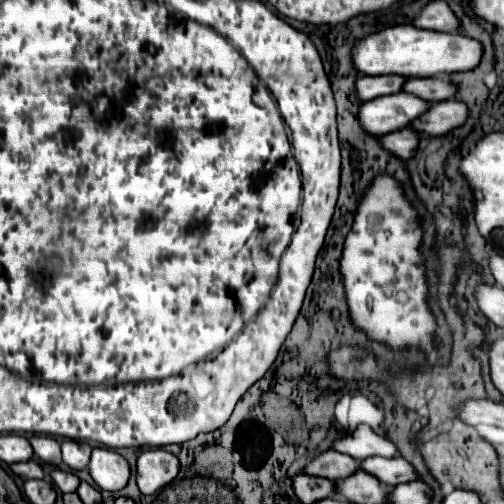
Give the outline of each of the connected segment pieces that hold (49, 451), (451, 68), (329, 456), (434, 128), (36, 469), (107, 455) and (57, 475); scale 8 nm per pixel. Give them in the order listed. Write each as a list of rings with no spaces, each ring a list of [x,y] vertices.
[[[33,436],[31,440],[31,446],[35,450],[35,454],[47,462],[47,464],[53,464],[53,466],[59,466],[63,460],[61,460],[61,450],[59,450],[59,442],[51,436]]]
[[[413,24],[389,26],[373,36],[367,36],[353,48],[355,68],[363,74],[399,74],[407,78],[427,78],[439,74],[455,74],[479,66],[483,46],[479,40],[463,34],[443,34],[423,30]]]
[[[329,450],[329,452],[323,452],[321,456],[317,456],[307,468],[305,468],[305,474],[311,474],[311,476],[325,476],[329,480],[343,480],[351,474],[355,474],[361,466],[361,462],[347,456],[347,454],[341,454],[341,452],[335,452],[335,450]]]
[[[453,98],[453,100],[431,104],[431,108],[421,118],[417,118],[411,126],[421,134],[439,136],[463,126],[467,118],[469,118],[467,104]]]
[[[29,460],[29,462],[17,462],[17,464],[11,464],[11,470],[21,476],[23,480],[31,480],[31,478],[43,478],[45,472],[43,468],[35,462],[35,460]]]
[[[93,448],[89,472],[97,482],[97,486],[109,492],[125,488],[131,476],[131,468],[127,460],[121,454],[107,448]]]
[[[53,470],[51,478],[55,480],[61,492],[75,492],[81,484],[81,480],[73,472],[65,472],[65,470]]]

